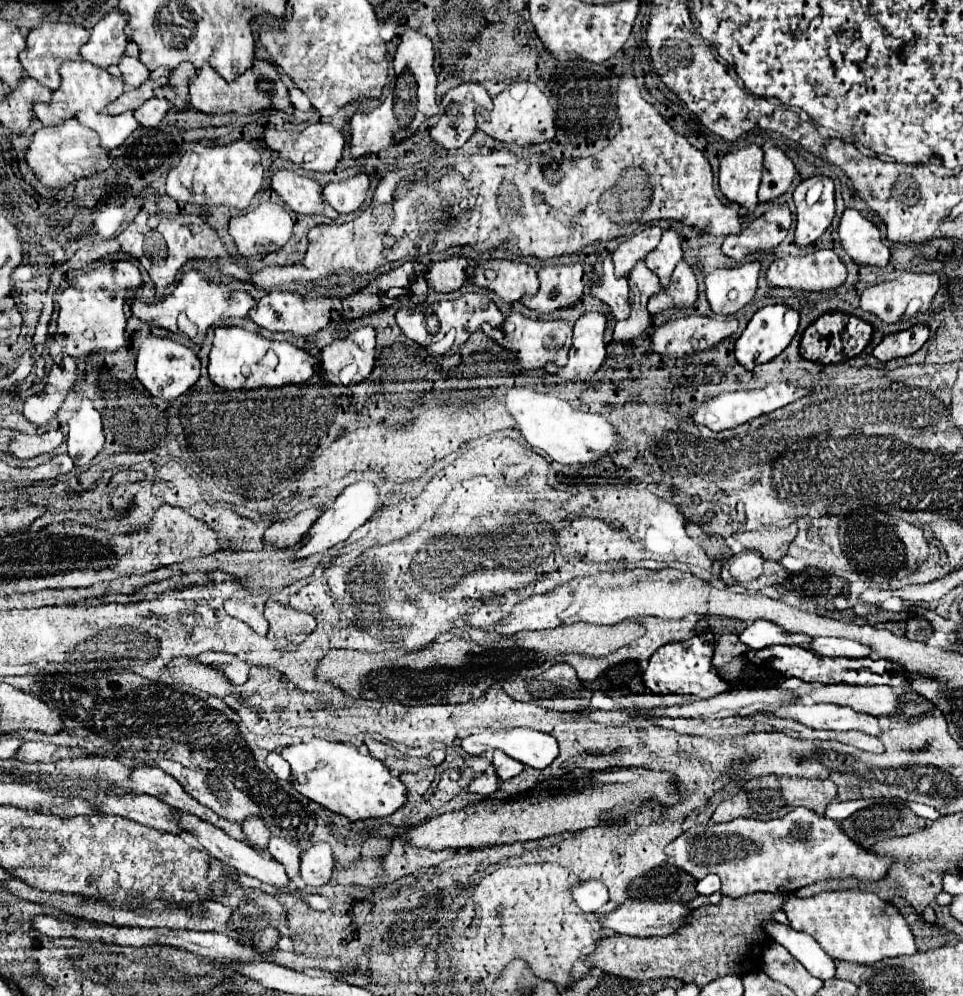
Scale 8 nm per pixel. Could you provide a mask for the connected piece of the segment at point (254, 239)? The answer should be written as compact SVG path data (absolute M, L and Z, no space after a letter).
M271 200L231 216L229 222L229 234L243 256L279 250L291 238L291 228L289 212Z

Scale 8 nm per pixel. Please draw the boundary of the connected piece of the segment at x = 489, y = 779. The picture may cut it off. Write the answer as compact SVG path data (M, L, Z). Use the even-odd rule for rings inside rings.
M485 770L481 776L477 776L469 786L467 792L469 794L479 794L479 796L489 796L491 792L495 792L499 788L499 778L495 776L493 770Z

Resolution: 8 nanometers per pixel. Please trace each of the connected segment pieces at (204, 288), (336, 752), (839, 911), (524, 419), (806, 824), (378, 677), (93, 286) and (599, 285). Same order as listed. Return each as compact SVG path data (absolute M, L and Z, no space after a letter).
M191 268L175 284L173 294L169 294L165 298L159 298L157 302L147 302L143 298L135 298L133 304L131 304L131 312L135 316L139 316L141 320L149 322L149 324L163 326L163 328L169 328L173 332L177 332L179 314L185 314L199 328L199 332L205 334L207 328L215 326L219 320L231 318L231 316L243 318L255 306L257 306L257 302L249 296L249 292L245 292L245 290L229 290L229 286L225 282L207 280L199 268Z
M313 738L309 742L285 746L281 756L291 766L293 786L305 794L305 798L347 816L349 820L385 818L393 814L405 802L405 786L399 778L391 776L381 760L363 756L355 746L343 742L329 742L325 738Z
M847 888L821 892L811 898L793 896L783 910L795 930L811 934L835 960L871 966L889 956L909 956L917 952L913 932L901 912L893 904L881 900L875 892Z
M531 386L505 388L501 402L517 422L517 430L525 438L527 446L545 450L553 460L561 464L587 464L607 452L617 450L613 426L603 416L573 408L569 402L559 400L553 394L537 392Z
M793 808L787 816L769 822L737 818L727 824L693 826L669 842L665 854L675 860L675 866L697 880L711 872L717 874L721 878L721 892L729 898L755 892L791 894L801 886L827 878L857 876L859 880L877 880L887 874L893 862L891 858L869 854L833 820L817 816L809 808Z
M625 620L613 626L595 626L587 622L561 624L549 630L521 630L513 636L501 636L491 630L461 626L453 628L431 644L419 650L383 650L383 652L363 652L363 650L343 650L333 648L319 662L315 676L319 680L333 682L351 698L385 700L385 702L405 702L421 704L429 698L439 702L467 702L471 698L483 696L483 692L509 676L519 676L523 670L535 668L545 660L559 654L581 654L603 658L621 646L631 644L643 634L643 626L633 620Z
M101 260L99 266L87 270L71 280L71 284L59 296L59 318L57 332L53 340L47 343L55 364L62 363L62 355L67 352L73 358L83 358L95 350L117 350L125 344L125 322L123 312L125 298L129 290L141 286L141 272L131 260Z
M607 256L603 260L603 272L597 282L591 286L591 294L605 302L617 320L625 320L629 316L629 286L627 278L617 278L613 274L613 262Z

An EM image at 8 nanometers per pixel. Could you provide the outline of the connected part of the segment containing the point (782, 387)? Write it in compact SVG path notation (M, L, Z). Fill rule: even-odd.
M775 382L775 384L765 384L763 388L753 388L753 390L735 390L735 392L719 392L715 396L705 398L697 410L693 412L693 420L697 424L703 424L707 428L711 428L713 432L721 432L727 428L735 428L743 422L749 422L751 418L757 418L761 414L769 414L781 406L787 406L791 402L795 402L797 398L803 398L805 394L809 394L809 388L799 388L787 382Z

